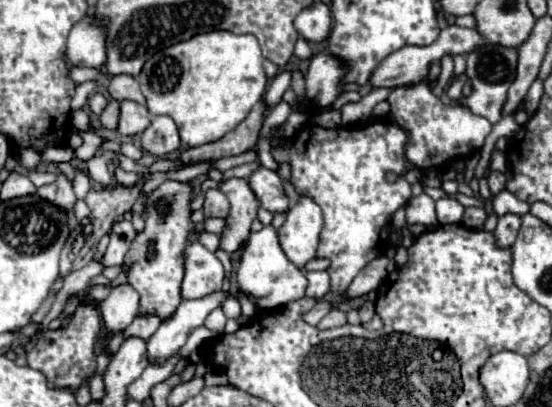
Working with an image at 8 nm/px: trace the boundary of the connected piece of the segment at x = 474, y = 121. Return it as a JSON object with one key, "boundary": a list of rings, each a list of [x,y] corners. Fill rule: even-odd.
{"boundary":[[[432,64],[430,74],[424,82],[418,82],[414,88],[396,88],[388,96],[388,102],[392,106],[390,110],[392,118],[396,120],[398,126],[402,126],[408,132],[406,158],[422,170],[428,168],[446,170],[452,158],[464,158],[480,150],[486,136],[492,130],[492,124],[486,118],[472,114],[464,106],[446,106],[438,96],[434,96],[434,92],[428,88],[426,82],[438,76],[440,76],[440,64]]]}

